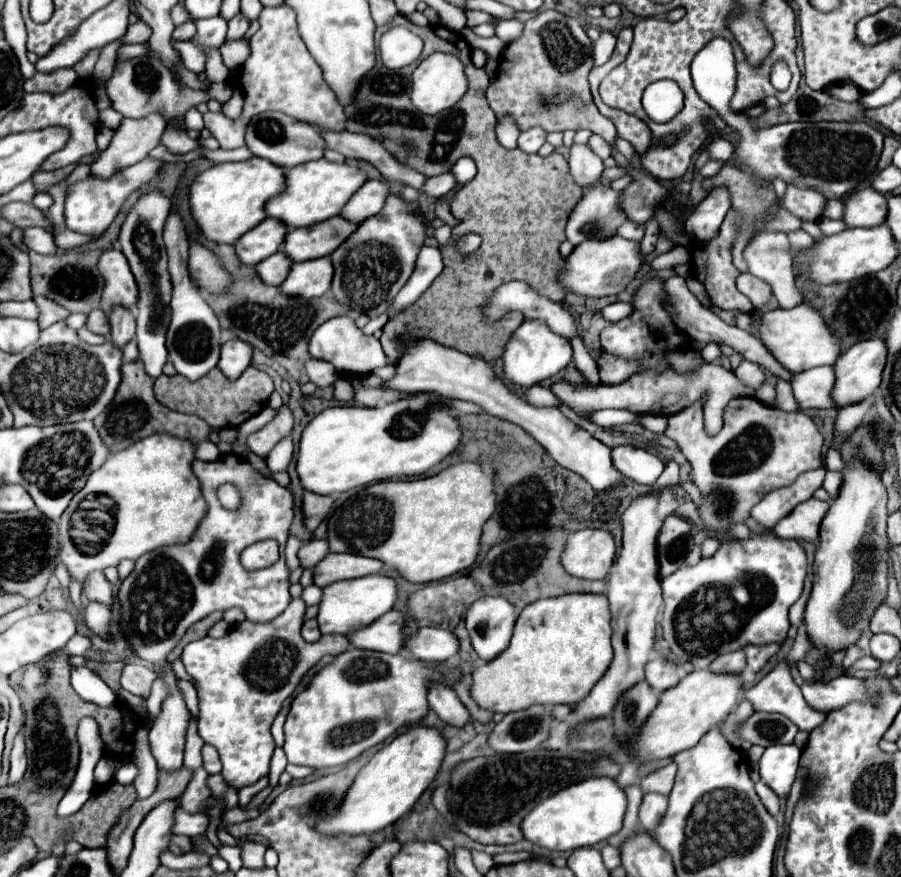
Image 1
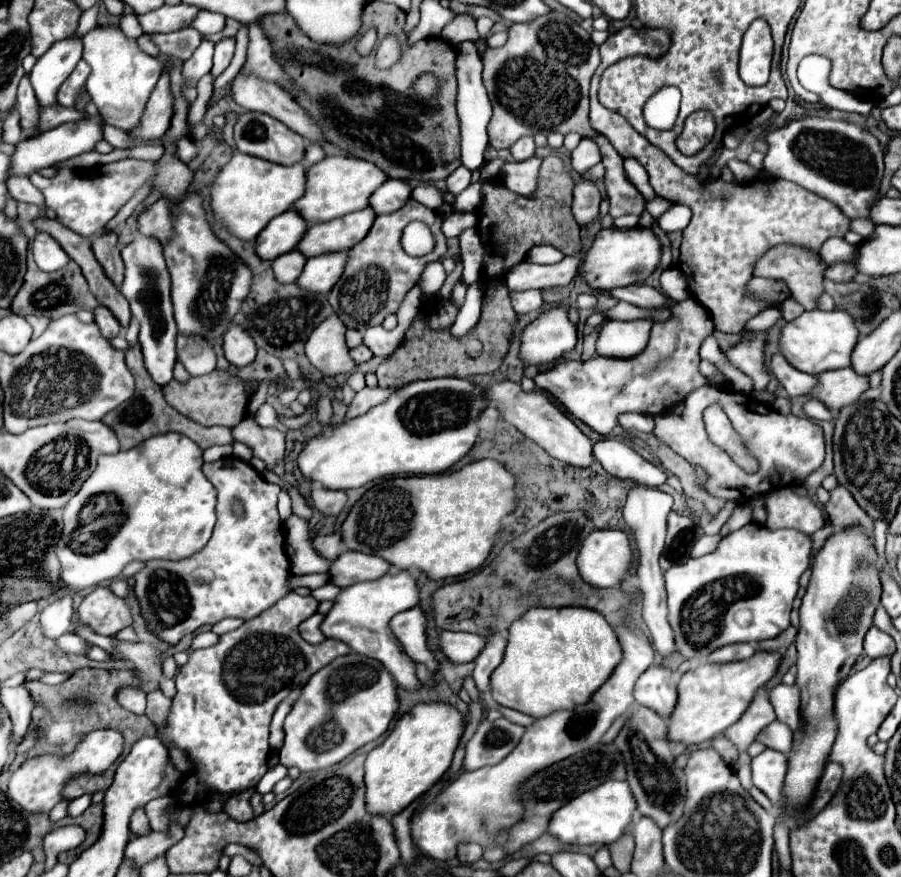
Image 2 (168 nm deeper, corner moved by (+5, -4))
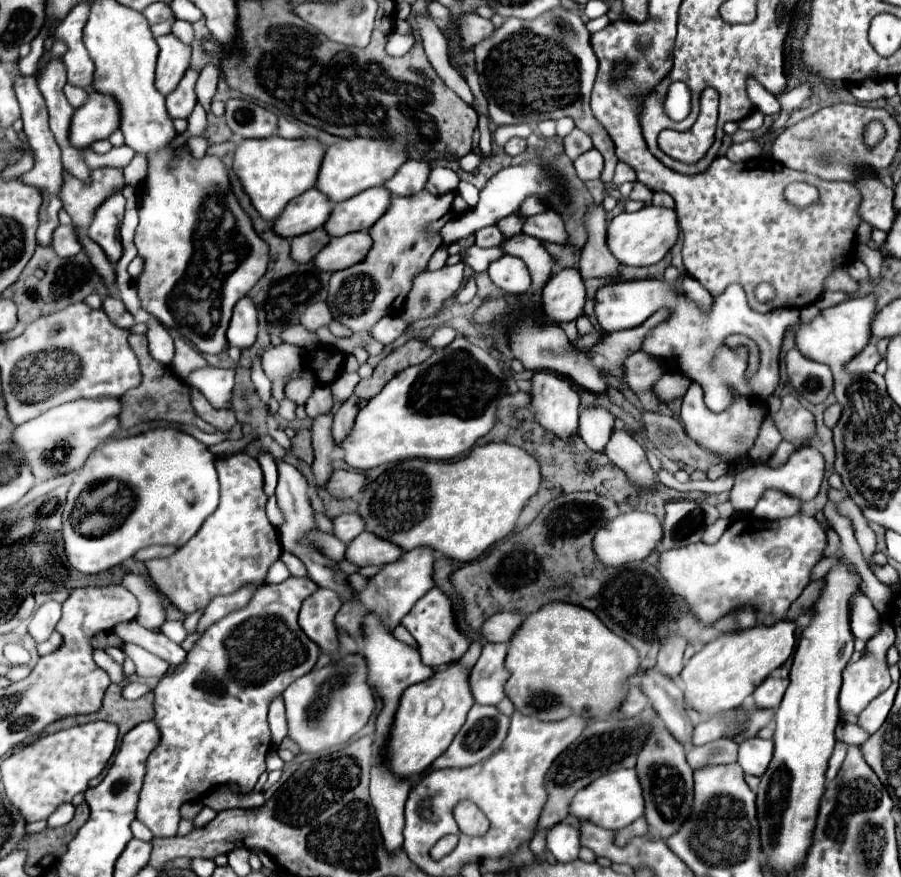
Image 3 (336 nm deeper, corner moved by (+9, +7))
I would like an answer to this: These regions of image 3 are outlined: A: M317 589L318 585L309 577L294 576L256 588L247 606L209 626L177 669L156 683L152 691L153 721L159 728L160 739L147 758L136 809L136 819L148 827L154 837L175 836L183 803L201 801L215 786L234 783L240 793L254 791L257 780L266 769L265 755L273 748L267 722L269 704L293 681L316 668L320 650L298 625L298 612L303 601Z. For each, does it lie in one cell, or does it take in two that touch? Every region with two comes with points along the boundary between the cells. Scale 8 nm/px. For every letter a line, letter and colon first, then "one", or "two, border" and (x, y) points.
A: one

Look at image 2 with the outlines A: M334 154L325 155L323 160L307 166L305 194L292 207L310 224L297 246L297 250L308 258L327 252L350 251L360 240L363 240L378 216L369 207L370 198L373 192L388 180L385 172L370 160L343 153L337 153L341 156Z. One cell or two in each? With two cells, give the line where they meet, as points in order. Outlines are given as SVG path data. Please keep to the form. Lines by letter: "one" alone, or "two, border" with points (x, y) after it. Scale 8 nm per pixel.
A: two, border (368, 207), (351, 211), (338, 218), (310, 225)

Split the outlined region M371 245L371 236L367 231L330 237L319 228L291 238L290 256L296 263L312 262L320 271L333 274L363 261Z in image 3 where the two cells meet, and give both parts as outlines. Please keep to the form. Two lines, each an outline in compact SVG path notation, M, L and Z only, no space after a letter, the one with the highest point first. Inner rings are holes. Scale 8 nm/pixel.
M322 228L303 233L303 235L296 235L290 239L291 260L300 264L312 262L315 254L319 253L319 250L323 249L323 247L326 247L330 239L332 237L325 233Z
M356 231L339 237L332 237L326 247L315 254L312 263L320 271L333 274L363 261L371 245L371 236L367 231Z

